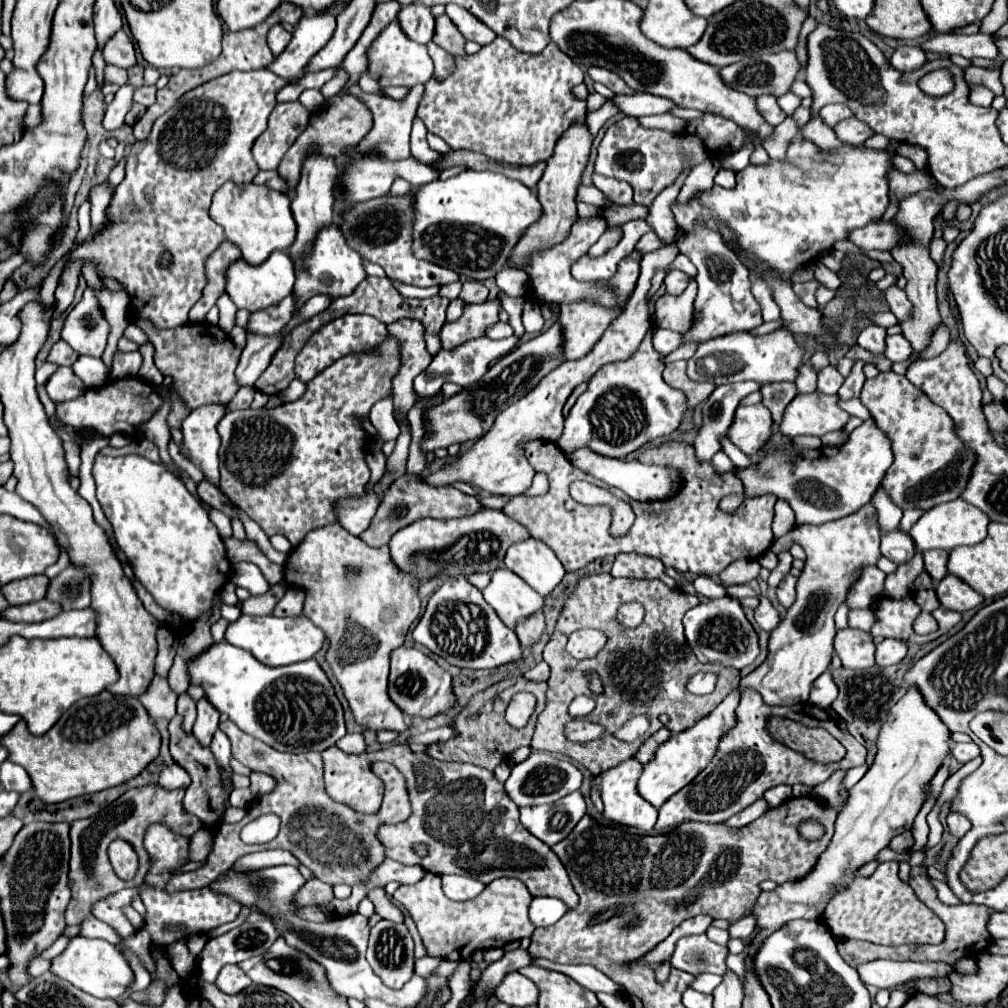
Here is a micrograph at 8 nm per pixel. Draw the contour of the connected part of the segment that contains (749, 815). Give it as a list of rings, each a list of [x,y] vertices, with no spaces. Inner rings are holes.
[[[759,799],[759,801],[755,801],[753,805],[749,805],[747,809],[743,809],[741,813],[737,813],[735,817],[729,817],[729,821],[725,821],[725,825],[735,827],[735,829],[745,827],[745,825],[749,825],[751,821],[755,821],[757,817],[761,817],[767,809],[769,809],[769,807],[767,807],[765,799]]]

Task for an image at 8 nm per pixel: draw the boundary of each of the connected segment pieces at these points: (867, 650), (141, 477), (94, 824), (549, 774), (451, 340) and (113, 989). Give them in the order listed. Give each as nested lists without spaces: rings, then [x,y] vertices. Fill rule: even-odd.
[[[841,629],[835,637],[835,653],[847,669],[869,669],[875,665],[875,643],[871,633],[861,629]]]
[[[97,453],[93,461],[93,477],[97,481],[97,499],[105,511],[105,517],[115,529],[115,539],[125,551],[135,577],[153,595],[159,607],[177,615],[185,625],[195,623],[213,607],[219,589],[231,577],[231,563],[225,555],[225,545],[215,525],[209,521],[201,501],[189,493],[185,483],[175,473],[141,455],[109,457]]]
[[[157,784],[145,785],[145,787],[129,789],[117,801],[113,801],[109,807],[105,807],[101,813],[71,823],[69,883],[71,883],[73,897],[67,907],[67,925],[79,925],[87,915],[91,915],[91,907],[99,899],[109,897],[111,893],[117,893],[125,887],[139,887],[145,881],[145,873],[149,871],[151,857],[149,857],[147,849],[143,847],[143,837],[151,823],[165,823],[173,833],[179,833],[183,837],[193,837],[193,833],[203,827],[203,823],[197,817],[187,815],[183,811],[184,795],[185,789],[168,791]],[[119,837],[129,841],[135,847],[135,851],[139,853],[137,877],[131,883],[123,883],[119,877],[93,877],[93,873],[115,873],[107,859],[107,847],[113,839],[119,839]]]
[[[531,751],[531,755],[525,761],[517,763],[511,769],[509,779],[505,781],[505,791],[515,801],[515,805],[527,807],[527,805],[555,803],[557,799],[565,797],[567,793],[577,791],[581,787],[581,783],[583,783],[583,773],[571,761],[555,757],[555,753]]]
[[[499,297],[477,305],[465,305],[463,315],[453,323],[445,323],[443,329],[439,331],[441,349],[455,349],[471,339],[485,337],[485,331],[499,321],[499,311],[501,311]]]
[[[73,937],[67,945],[67,949],[53,959],[51,971],[75,985],[77,989],[99,997],[99,999],[119,999],[129,985],[133,983],[133,971],[127,963],[127,959],[119,953],[119,949],[103,939],[87,939],[87,937]]]

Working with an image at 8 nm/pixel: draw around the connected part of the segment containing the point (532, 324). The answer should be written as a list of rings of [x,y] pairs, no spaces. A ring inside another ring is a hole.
[[[537,303],[525,305],[525,309],[521,313],[521,321],[525,325],[525,331],[542,331],[545,320],[541,315],[539,305]]]

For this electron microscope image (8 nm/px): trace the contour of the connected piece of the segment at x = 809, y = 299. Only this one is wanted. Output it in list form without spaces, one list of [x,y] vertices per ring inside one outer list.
[[[809,281],[809,283],[795,283],[793,285],[793,291],[797,293],[797,297],[811,309],[817,307],[817,301],[815,301],[815,289],[819,287],[819,281]]]

